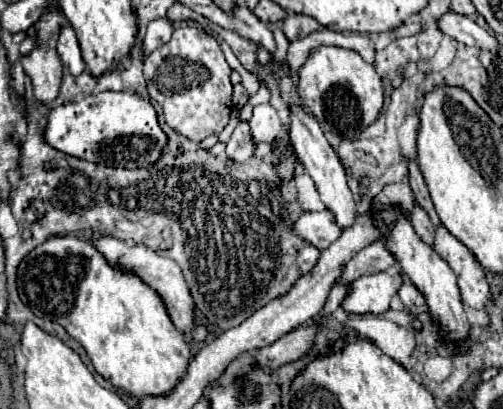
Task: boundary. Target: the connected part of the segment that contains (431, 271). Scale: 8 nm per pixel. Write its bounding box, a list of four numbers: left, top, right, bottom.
[372,206,470,342]

